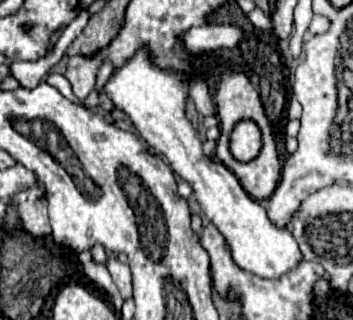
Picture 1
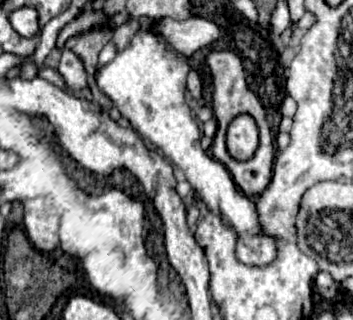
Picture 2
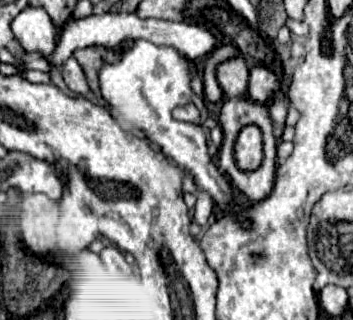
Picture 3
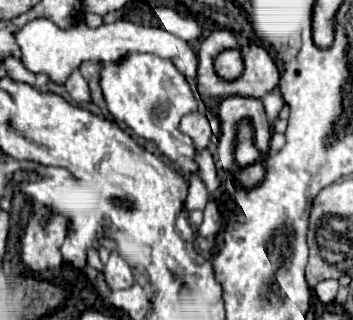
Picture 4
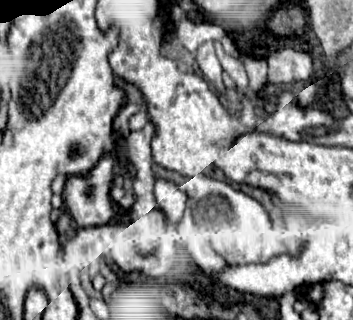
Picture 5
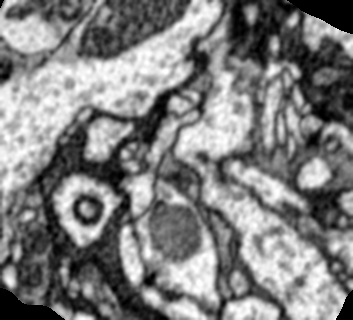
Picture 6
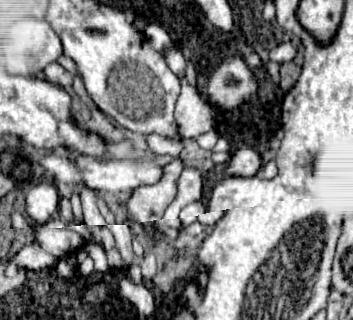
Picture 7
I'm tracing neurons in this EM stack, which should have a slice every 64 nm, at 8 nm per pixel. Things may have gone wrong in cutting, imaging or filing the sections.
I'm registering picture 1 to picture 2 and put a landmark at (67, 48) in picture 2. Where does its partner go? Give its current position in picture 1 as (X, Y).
(72, 54)

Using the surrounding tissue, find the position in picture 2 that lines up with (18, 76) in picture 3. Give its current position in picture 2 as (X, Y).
(13, 70)

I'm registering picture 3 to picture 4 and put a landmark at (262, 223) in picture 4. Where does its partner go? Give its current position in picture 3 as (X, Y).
(267, 234)

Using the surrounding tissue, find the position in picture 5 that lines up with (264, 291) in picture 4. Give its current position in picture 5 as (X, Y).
(62, 60)

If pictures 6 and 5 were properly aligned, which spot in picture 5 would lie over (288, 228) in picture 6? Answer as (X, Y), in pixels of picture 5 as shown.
(311, 151)

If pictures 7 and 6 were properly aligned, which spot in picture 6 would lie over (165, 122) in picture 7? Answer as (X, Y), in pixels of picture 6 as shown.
(163, 196)

